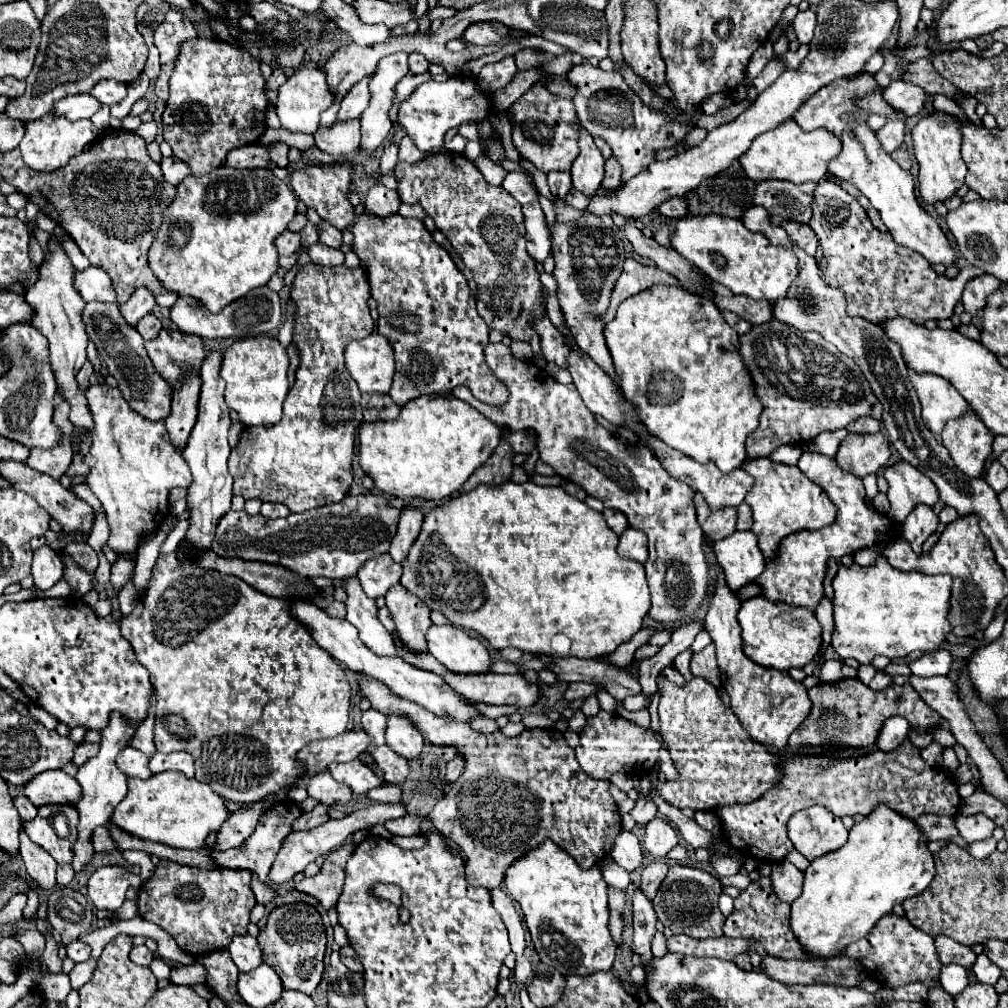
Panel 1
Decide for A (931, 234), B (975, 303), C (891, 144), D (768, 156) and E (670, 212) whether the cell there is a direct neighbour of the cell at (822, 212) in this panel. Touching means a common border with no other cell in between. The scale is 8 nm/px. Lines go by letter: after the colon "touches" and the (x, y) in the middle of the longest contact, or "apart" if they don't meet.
A: touches (909, 248)
B: touches (967, 282)
C: apart
D: touches (820, 180)
E: apart

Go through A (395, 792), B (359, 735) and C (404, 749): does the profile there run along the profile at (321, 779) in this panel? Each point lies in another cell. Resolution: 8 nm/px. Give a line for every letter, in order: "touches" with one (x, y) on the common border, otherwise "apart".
A: apart
B: touches (315, 774)
C: apart

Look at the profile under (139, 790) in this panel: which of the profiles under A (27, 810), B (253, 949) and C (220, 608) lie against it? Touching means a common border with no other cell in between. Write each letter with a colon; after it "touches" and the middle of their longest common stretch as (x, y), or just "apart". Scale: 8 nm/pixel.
A: apart
B: apart
C: touches (211, 788)

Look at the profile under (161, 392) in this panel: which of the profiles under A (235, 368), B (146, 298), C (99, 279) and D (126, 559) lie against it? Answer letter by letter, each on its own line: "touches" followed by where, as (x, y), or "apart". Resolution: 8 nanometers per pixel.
A: apart
B: touches (124, 317)
C: touches (102, 302)
D: touches (135, 410)

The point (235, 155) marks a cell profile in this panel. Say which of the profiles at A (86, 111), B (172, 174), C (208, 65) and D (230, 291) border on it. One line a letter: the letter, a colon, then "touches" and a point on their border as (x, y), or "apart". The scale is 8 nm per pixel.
A: apart
B: apart
C: touches (236, 148)
D: touches (243, 168)

